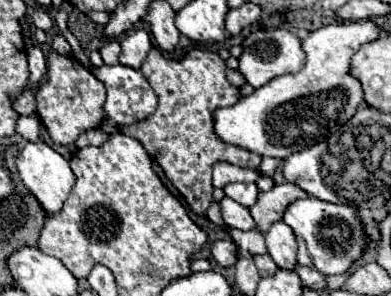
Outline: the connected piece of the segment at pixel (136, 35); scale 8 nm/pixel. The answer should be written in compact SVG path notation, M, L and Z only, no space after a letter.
M145 29L133 31L131 35L127 35L127 37L121 41L119 63L121 63L121 65L135 67L135 69L141 69L141 63L145 61L149 49L151 49L149 33L147 33Z

